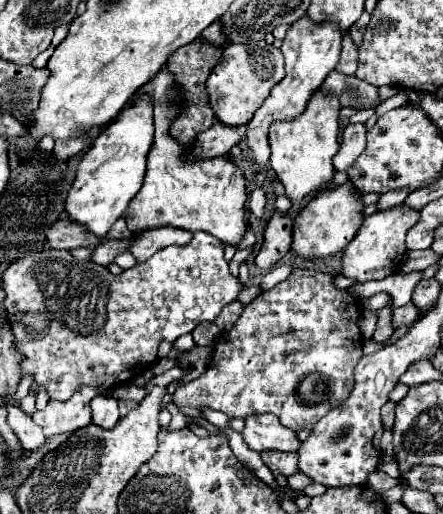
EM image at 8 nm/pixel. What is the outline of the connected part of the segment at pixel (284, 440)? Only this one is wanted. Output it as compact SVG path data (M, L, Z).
M249 415L245 419L243 439L253 451L287 451L297 453L301 447L301 441L297 439L297 433L289 427L283 427L275 415Z

